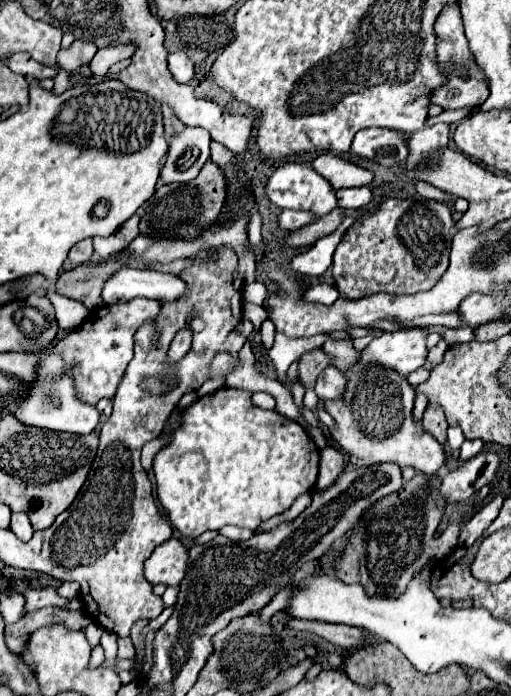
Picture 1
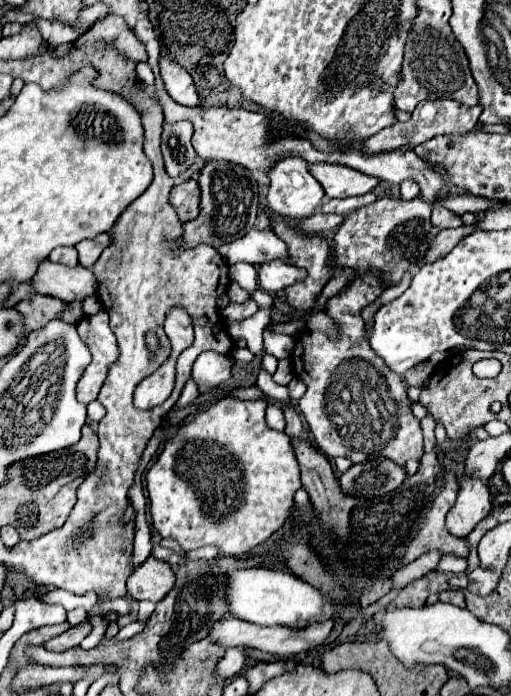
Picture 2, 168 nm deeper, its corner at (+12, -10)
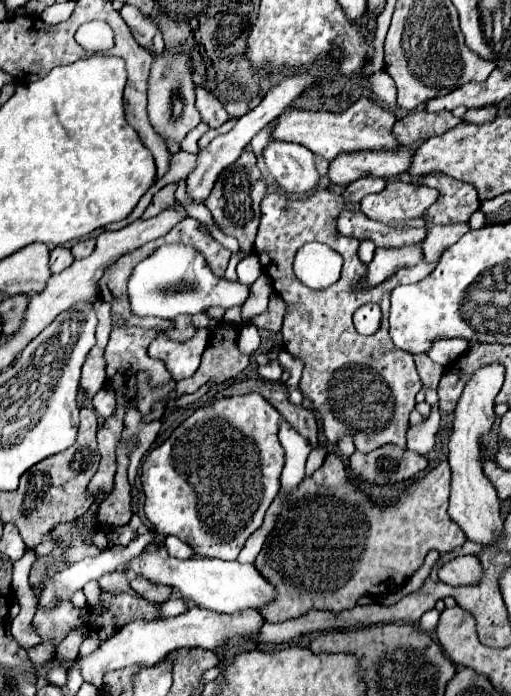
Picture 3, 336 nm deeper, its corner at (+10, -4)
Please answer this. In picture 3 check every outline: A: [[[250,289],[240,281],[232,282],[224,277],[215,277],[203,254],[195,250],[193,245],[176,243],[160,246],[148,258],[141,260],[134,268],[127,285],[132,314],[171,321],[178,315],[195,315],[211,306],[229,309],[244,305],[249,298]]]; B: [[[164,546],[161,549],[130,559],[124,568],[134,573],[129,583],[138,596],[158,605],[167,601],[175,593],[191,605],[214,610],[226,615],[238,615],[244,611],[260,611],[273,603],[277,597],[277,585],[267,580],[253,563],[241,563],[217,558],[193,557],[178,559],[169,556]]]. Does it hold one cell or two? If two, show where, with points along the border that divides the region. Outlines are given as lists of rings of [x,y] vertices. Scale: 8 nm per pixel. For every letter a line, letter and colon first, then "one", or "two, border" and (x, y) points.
A: one
B: two, border (134, 575), (138, 574), (156, 583), (169, 585), (175, 592)

